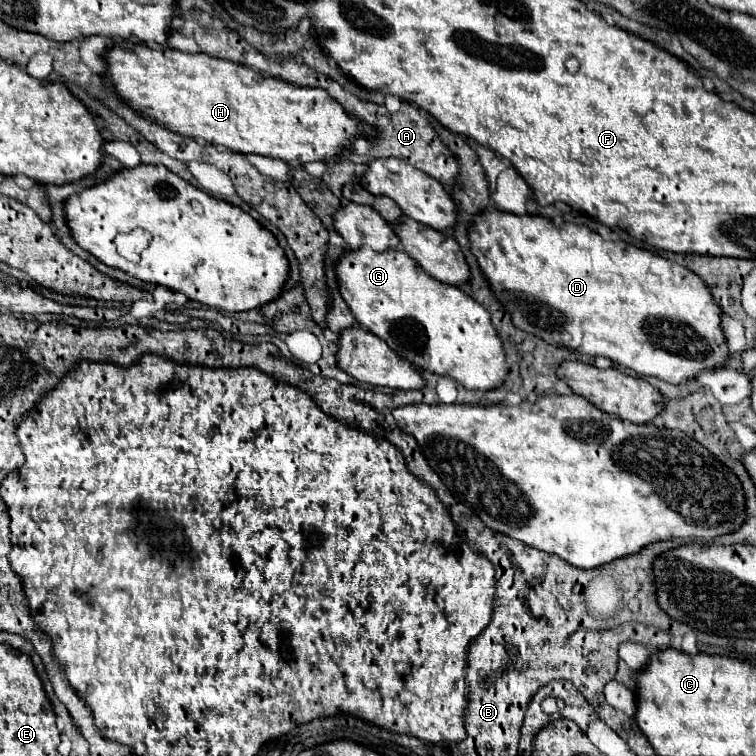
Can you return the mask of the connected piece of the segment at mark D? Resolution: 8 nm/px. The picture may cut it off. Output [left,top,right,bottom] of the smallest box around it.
[469,209,729,385]

